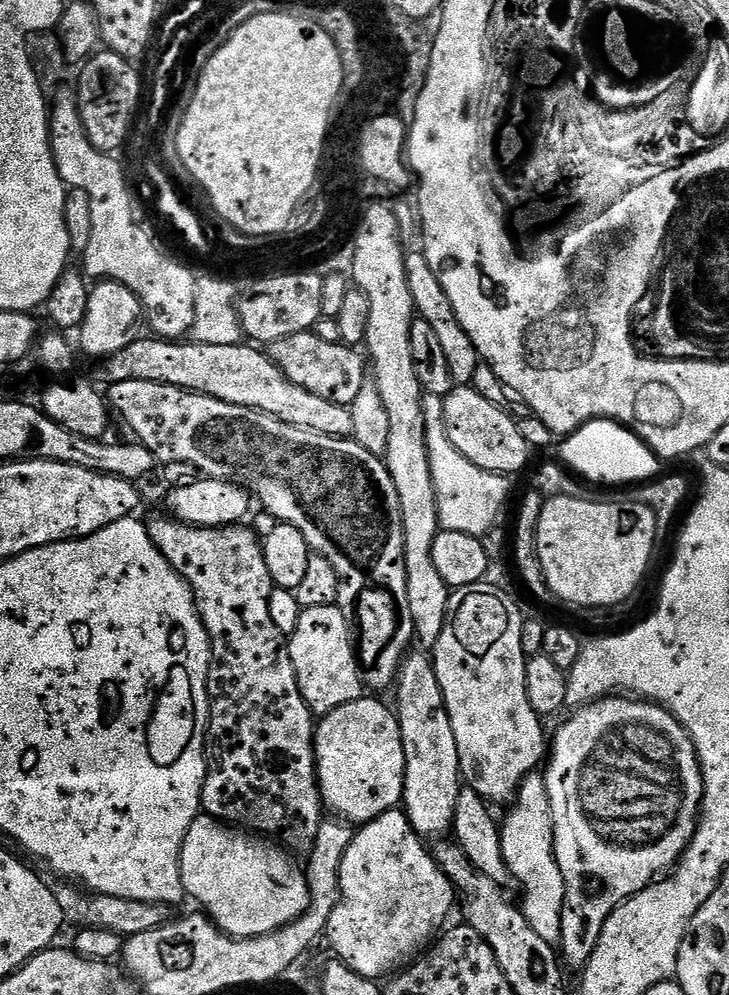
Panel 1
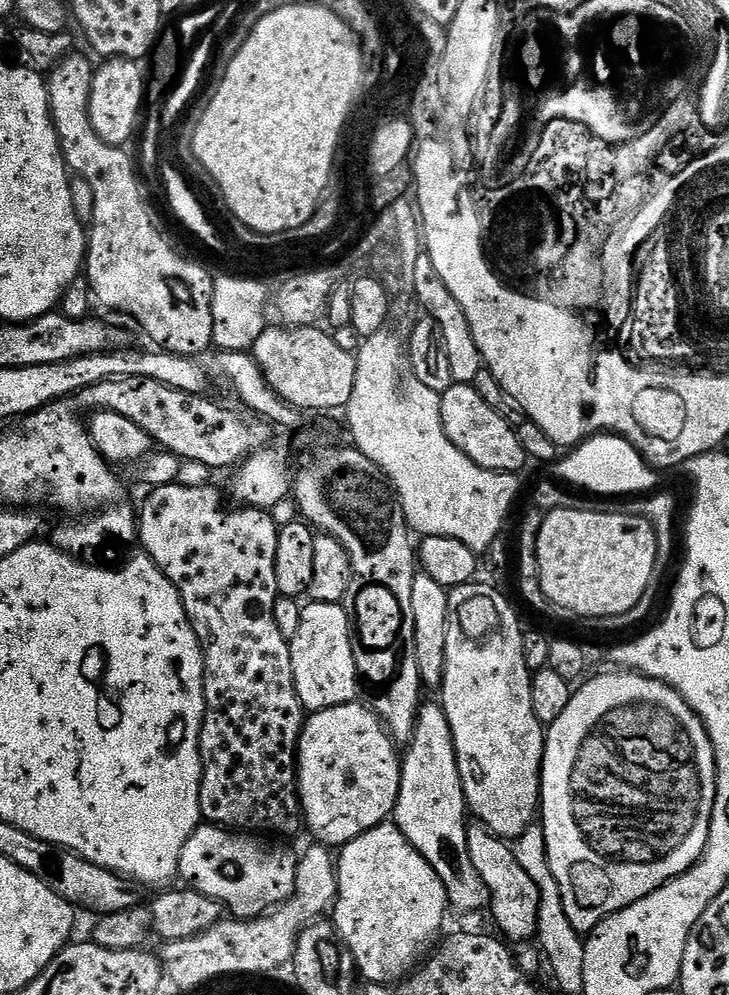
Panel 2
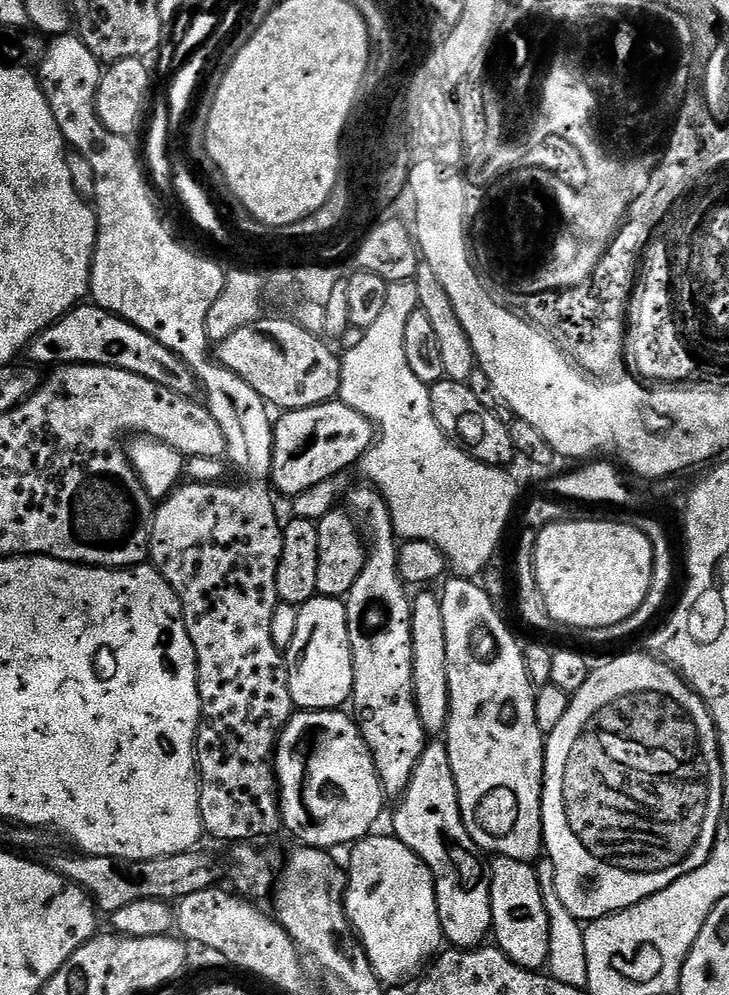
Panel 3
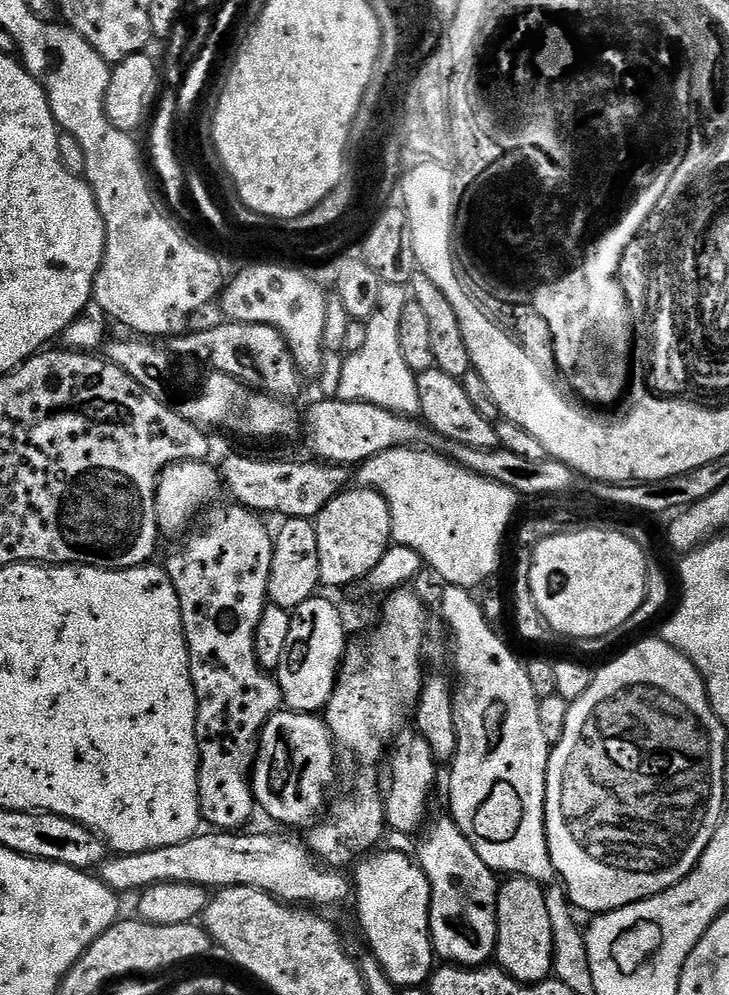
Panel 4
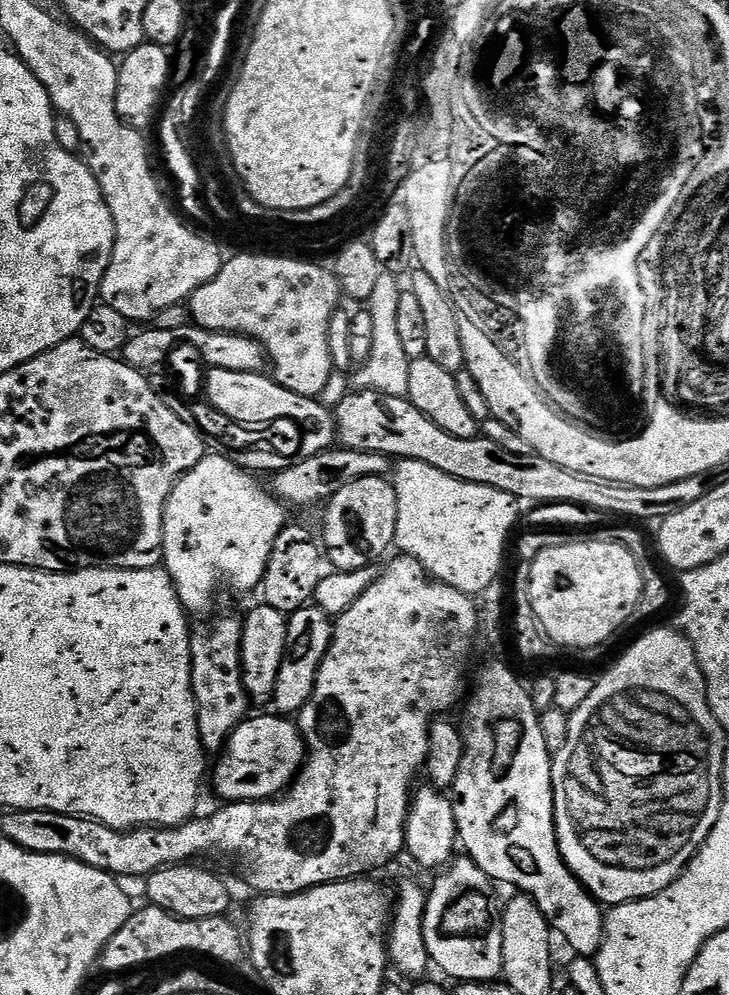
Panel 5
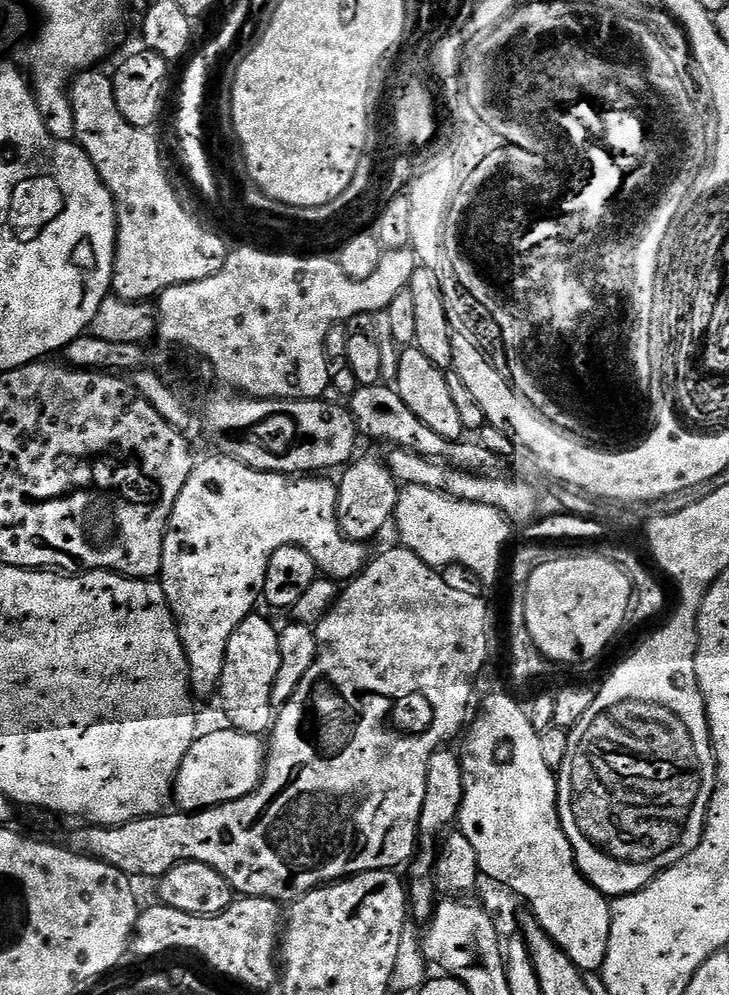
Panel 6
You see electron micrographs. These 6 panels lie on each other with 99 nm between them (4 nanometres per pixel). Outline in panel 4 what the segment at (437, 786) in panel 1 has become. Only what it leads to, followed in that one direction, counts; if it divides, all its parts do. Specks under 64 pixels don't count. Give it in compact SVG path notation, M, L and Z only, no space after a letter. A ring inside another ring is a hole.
M444 814L437 820L429 819L423 829L424 841L420 844L418 863L428 876L432 897L429 902L429 930L435 955L441 961L451 962L465 968L479 968L493 959L496 951L496 893L498 876L482 858L478 858L478 850L470 846L466 834L458 830L451 815Z

